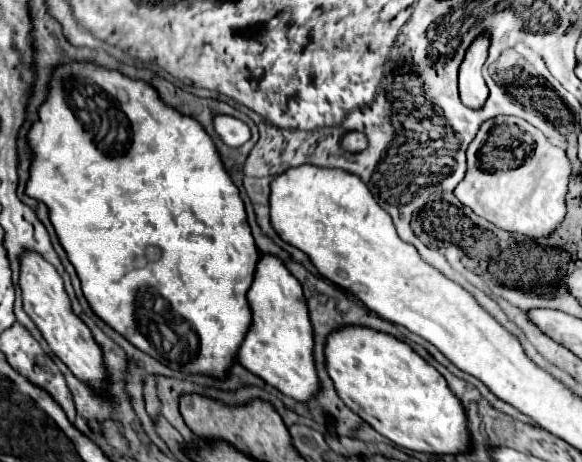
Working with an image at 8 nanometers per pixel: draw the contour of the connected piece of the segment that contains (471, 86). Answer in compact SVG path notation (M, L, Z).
M488 33L478 35L470 43L466 57L460 65L460 97L464 99L466 105L474 109L480 109L488 97L488 87L482 77L482 65L488 57L488 47L490 47Z

